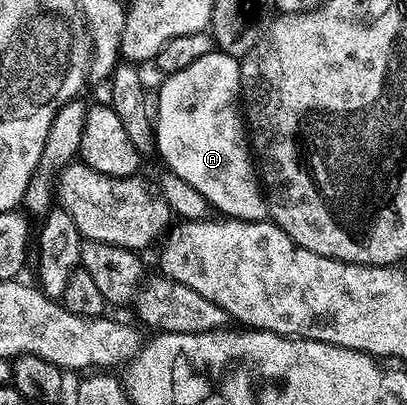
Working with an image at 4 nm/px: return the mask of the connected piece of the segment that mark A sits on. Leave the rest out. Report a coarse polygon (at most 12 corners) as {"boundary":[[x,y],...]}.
{"boundary":[[213,50],[166,77],[158,155],[216,213],[267,220],[235,117],[237,64]]}

